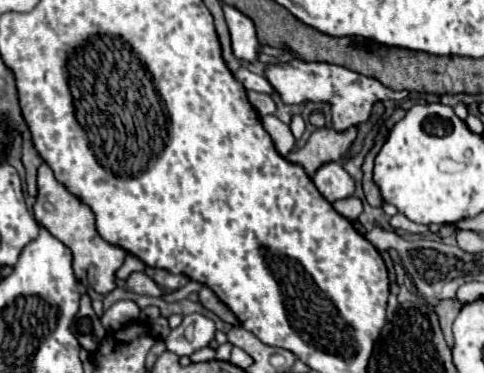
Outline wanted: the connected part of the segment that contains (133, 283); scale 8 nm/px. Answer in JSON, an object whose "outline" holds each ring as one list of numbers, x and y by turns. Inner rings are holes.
{"outline":[[137,272,131,274,127,278,127,288,137,292,137,294,149,294,149,296,163,296,163,290,157,288,157,284,145,274,145,272]]}

